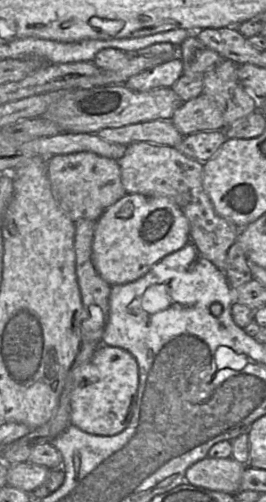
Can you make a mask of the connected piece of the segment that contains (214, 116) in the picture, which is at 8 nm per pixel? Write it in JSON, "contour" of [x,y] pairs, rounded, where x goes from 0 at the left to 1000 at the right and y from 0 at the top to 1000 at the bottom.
{"contour":[[[767,185],[688,203],[643,233],[643,243],[688,271],[752,261],[846,257],[820,207]]]}

